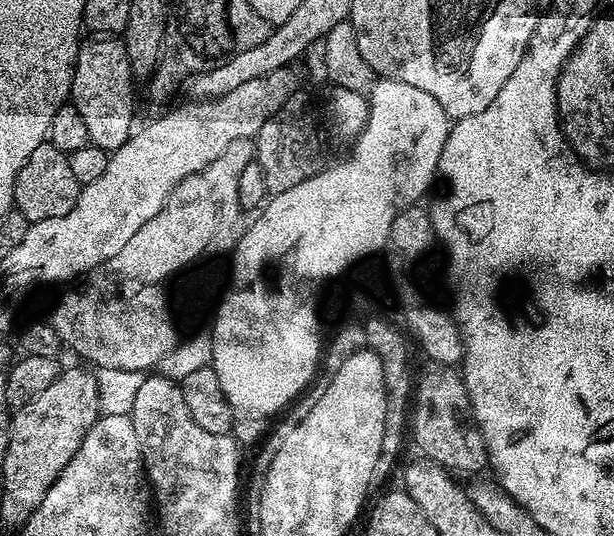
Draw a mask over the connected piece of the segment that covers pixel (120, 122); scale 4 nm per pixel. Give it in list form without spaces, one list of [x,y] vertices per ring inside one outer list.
[[[107,35],[87,40],[80,44],[75,67],[71,70],[69,101],[77,107],[77,111],[81,111],[81,119],[85,119],[91,144],[98,149],[114,151],[131,138],[136,124],[131,60],[122,40],[112,39]]]

